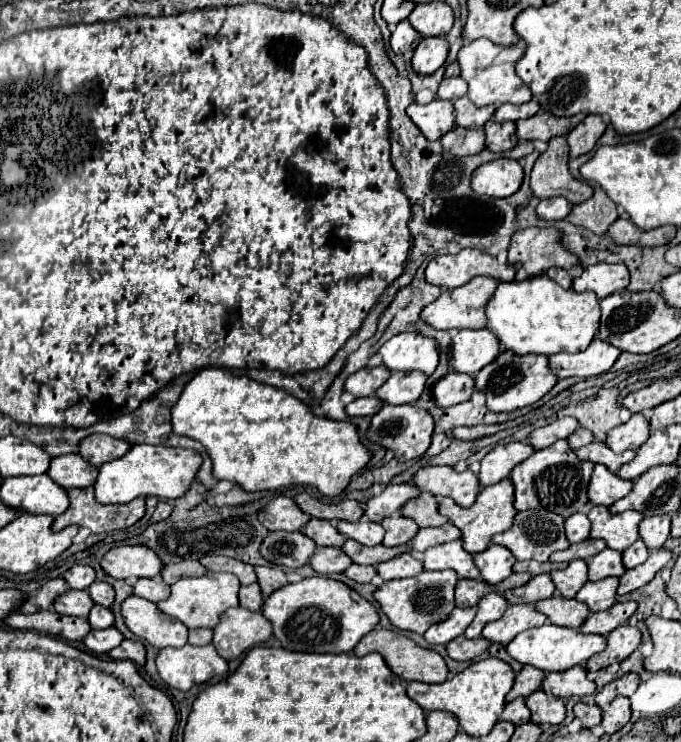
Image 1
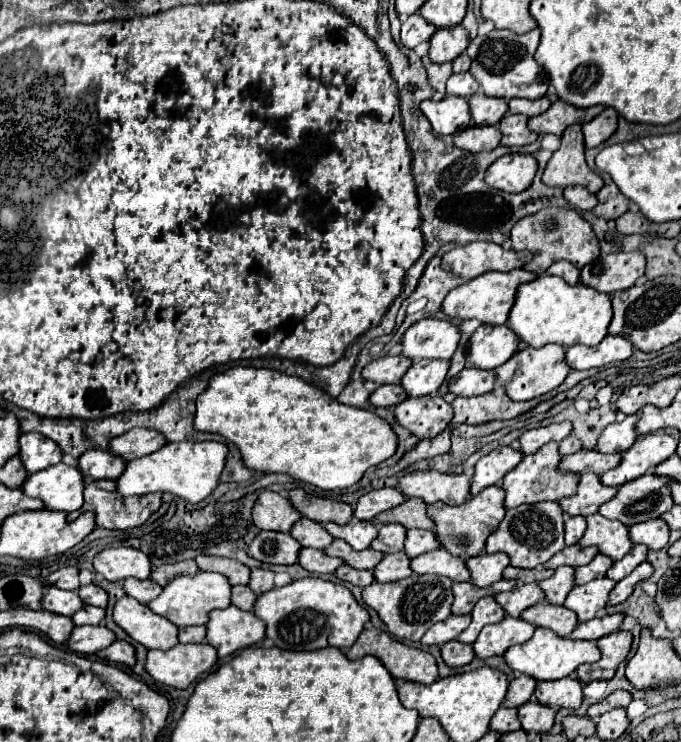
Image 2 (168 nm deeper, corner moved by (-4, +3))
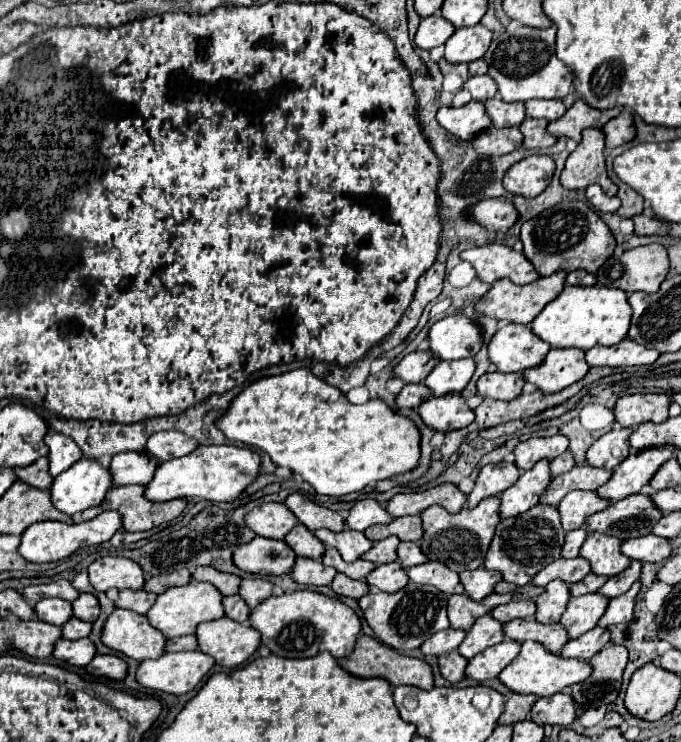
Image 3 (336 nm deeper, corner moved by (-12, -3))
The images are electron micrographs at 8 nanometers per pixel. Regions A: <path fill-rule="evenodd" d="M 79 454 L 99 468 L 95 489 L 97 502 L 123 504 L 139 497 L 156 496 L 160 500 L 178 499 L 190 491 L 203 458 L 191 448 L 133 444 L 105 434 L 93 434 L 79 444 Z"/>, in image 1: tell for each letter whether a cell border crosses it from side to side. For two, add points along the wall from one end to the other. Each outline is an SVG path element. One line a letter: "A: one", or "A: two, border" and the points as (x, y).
A: two, border (133, 444), (131, 449), (122, 457), (106, 461), (99, 468)

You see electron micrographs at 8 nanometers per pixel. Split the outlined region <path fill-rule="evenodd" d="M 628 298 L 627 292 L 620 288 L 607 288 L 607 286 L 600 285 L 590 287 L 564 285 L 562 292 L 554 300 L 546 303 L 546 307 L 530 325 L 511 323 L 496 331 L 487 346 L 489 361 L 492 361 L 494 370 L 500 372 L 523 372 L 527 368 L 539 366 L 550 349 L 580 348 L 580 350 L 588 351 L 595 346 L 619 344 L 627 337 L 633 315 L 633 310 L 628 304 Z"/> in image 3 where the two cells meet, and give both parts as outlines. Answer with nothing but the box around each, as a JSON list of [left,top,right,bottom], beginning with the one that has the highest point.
[[529,285,633,351],[487,324,551,373]]

